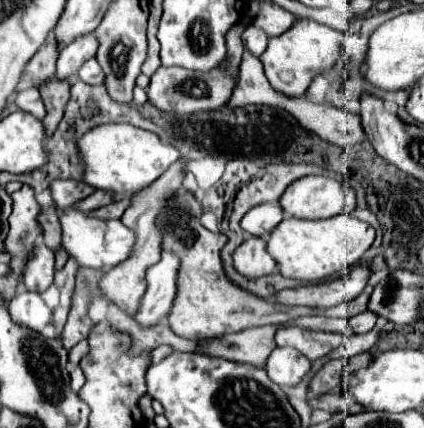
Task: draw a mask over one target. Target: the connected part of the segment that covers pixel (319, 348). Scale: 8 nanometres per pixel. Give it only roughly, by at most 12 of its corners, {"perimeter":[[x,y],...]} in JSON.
{"perimeter":[[302,327],[276,331],[278,347],[294,347],[310,361],[348,337]]}

